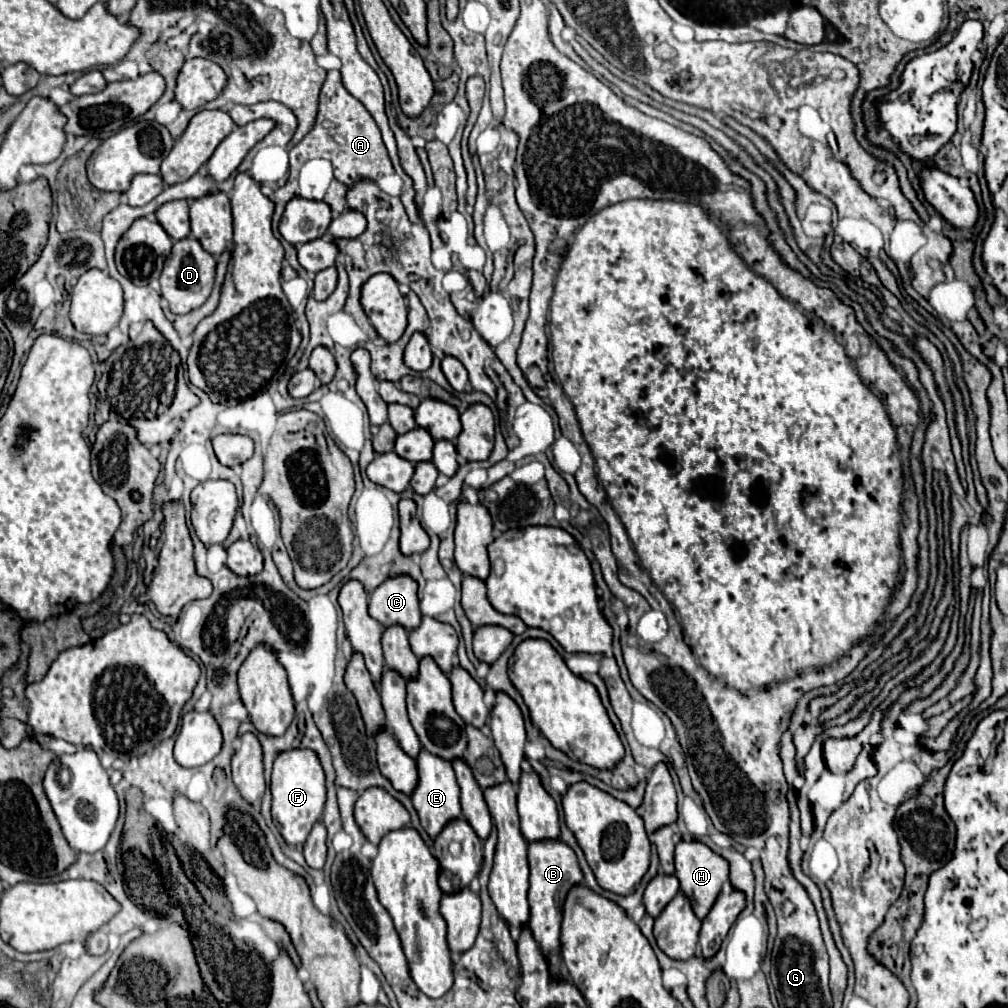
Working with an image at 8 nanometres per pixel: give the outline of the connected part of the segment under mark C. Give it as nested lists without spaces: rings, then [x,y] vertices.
[[[397,576],[397,580],[385,580],[373,596],[369,596],[369,614],[385,628],[399,624],[407,632],[421,624],[421,612],[417,608],[417,584],[409,576]]]

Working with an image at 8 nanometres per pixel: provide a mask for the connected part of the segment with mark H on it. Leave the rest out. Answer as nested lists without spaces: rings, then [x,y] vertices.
[[[697,840],[679,842],[675,848],[675,876],[679,878],[681,892],[689,898],[693,912],[697,914],[699,920],[703,920],[709,914],[711,906],[715,904],[723,884],[729,880],[729,862]]]

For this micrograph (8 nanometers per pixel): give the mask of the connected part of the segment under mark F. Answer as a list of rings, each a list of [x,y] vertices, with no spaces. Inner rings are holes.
[[[289,750],[277,756],[271,772],[271,794],[273,794],[271,816],[277,832],[289,846],[293,848],[303,846],[325,806],[325,774],[315,752]]]

